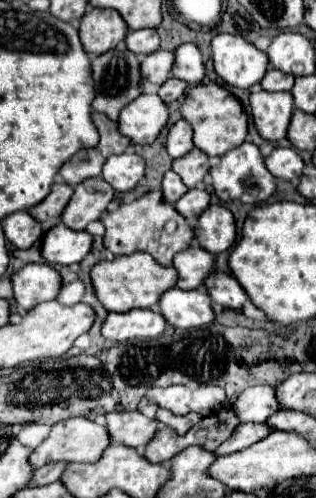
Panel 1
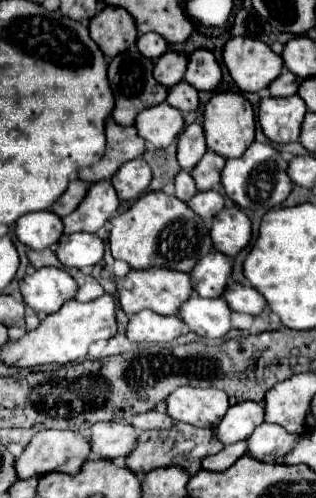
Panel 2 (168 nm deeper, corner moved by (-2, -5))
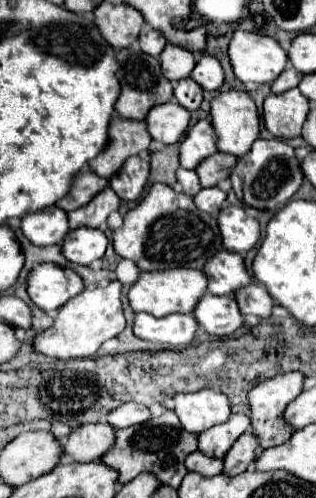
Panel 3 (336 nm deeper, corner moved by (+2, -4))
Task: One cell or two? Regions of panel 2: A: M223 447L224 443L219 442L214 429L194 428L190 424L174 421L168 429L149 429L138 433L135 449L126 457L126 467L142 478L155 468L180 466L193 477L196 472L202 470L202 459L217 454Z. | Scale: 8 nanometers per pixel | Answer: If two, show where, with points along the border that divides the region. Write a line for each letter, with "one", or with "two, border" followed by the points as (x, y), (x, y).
A: one

